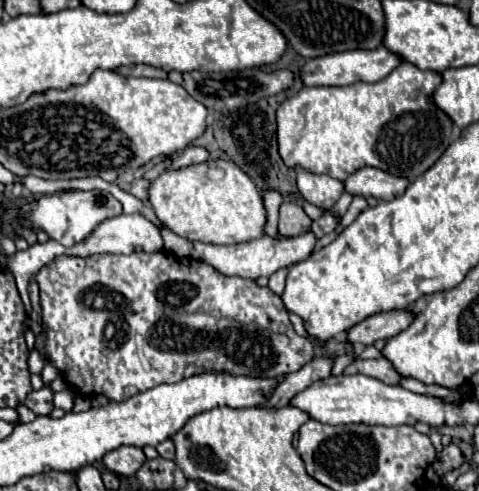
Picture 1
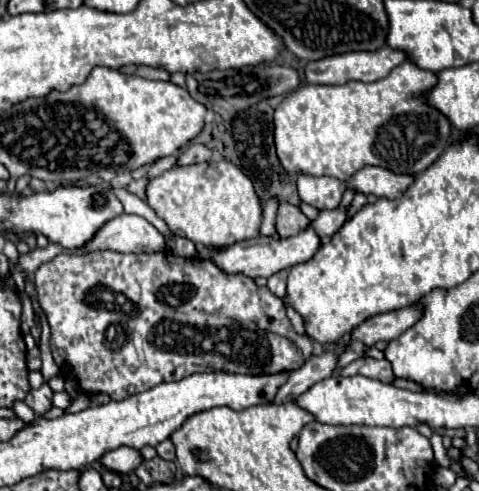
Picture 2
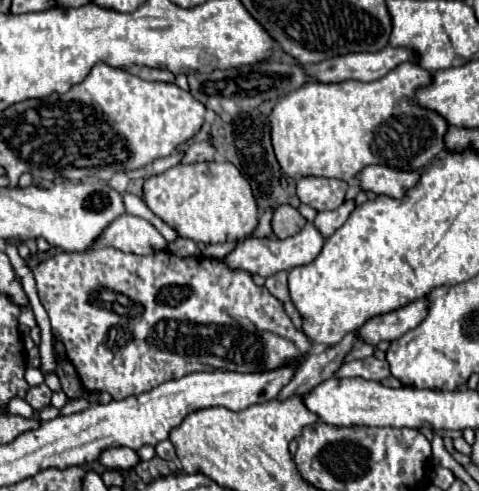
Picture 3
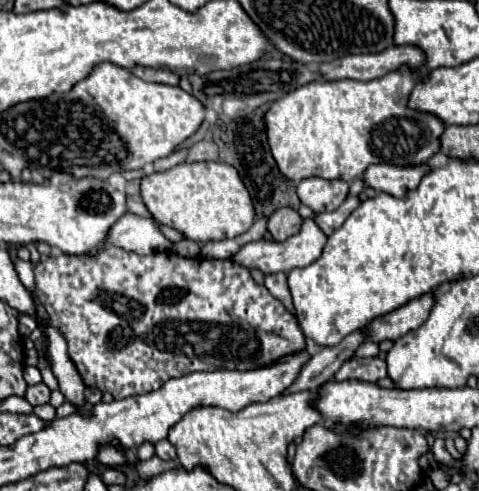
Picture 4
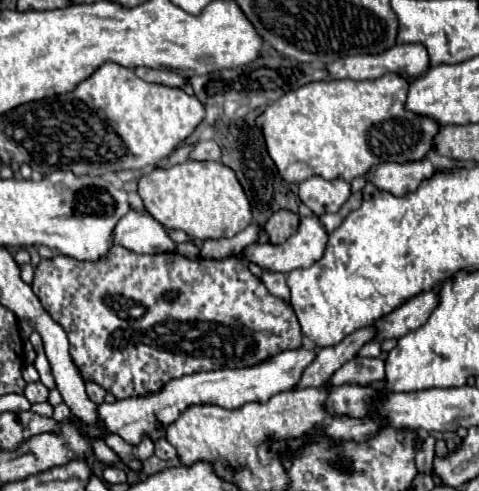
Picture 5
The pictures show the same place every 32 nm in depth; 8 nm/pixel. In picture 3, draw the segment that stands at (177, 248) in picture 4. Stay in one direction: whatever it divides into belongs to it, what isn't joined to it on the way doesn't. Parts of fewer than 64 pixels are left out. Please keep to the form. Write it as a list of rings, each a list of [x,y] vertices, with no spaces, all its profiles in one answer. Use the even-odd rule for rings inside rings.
[[[178,238],[176,242],[170,244],[168,250],[176,252],[176,256],[198,256],[200,254],[198,244],[194,240],[188,240],[188,238]]]

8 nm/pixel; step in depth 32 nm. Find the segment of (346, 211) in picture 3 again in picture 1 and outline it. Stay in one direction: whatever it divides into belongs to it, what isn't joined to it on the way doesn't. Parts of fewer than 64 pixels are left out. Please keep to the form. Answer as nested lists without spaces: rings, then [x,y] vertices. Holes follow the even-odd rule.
[[[324,212],[318,220],[312,222],[312,232],[314,232],[316,238],[322,238],[324,234],[334,232],[338,224],[340,224],[340,216],[336,216],[332,212]]]

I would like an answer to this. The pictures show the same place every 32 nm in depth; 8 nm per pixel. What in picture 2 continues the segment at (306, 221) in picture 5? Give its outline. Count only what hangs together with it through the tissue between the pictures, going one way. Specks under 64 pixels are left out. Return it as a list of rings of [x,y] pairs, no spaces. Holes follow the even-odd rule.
[[[310,224],[306,230],[302,230],[296,236],[290,236],[290,238],[258,236],[258,238],[244,240],[244,242],[236,242],[230,248],[226,248],[224,252],[216,252],[216,250],[204,246],[204,244],[196,244],[196,248],[198,248],[198,256],[200,258],[208,258],[214,264],[220,264],[220,268],[224,268],[228,274],[242,272],[242,274],[246,274],[250,278],[256,278],[256,276],[270,278],[272,274],[276,274],[280,270],[286,270],[286,268],[292,268],[296,264],[308,262],[320,248],[320,236],[314,232],[314,228]]]

